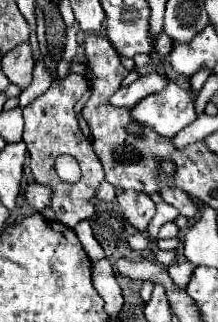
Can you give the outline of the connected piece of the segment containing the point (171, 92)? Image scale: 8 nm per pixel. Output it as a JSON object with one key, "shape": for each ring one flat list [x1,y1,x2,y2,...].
{"shape":[[167,77,163,91,153,93,135,107,131,107,131,119,143,127,151,127,163,137,173,137,183,127,193,123,197,117,191,91,181,89,175,81]]}

